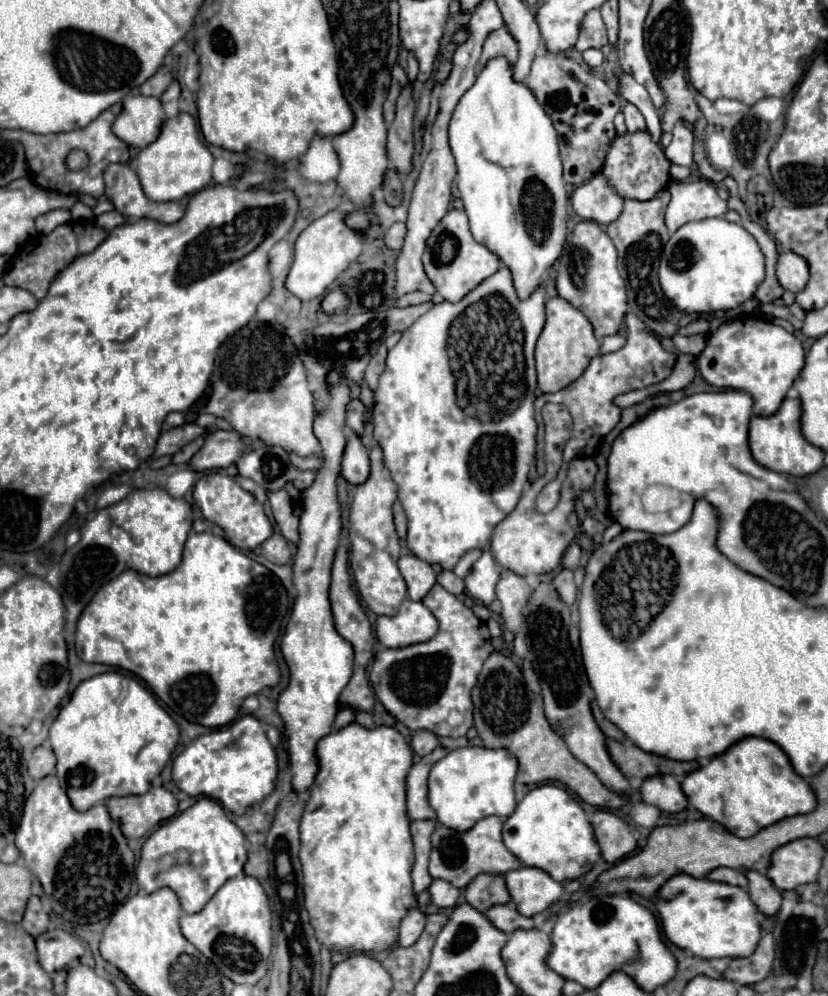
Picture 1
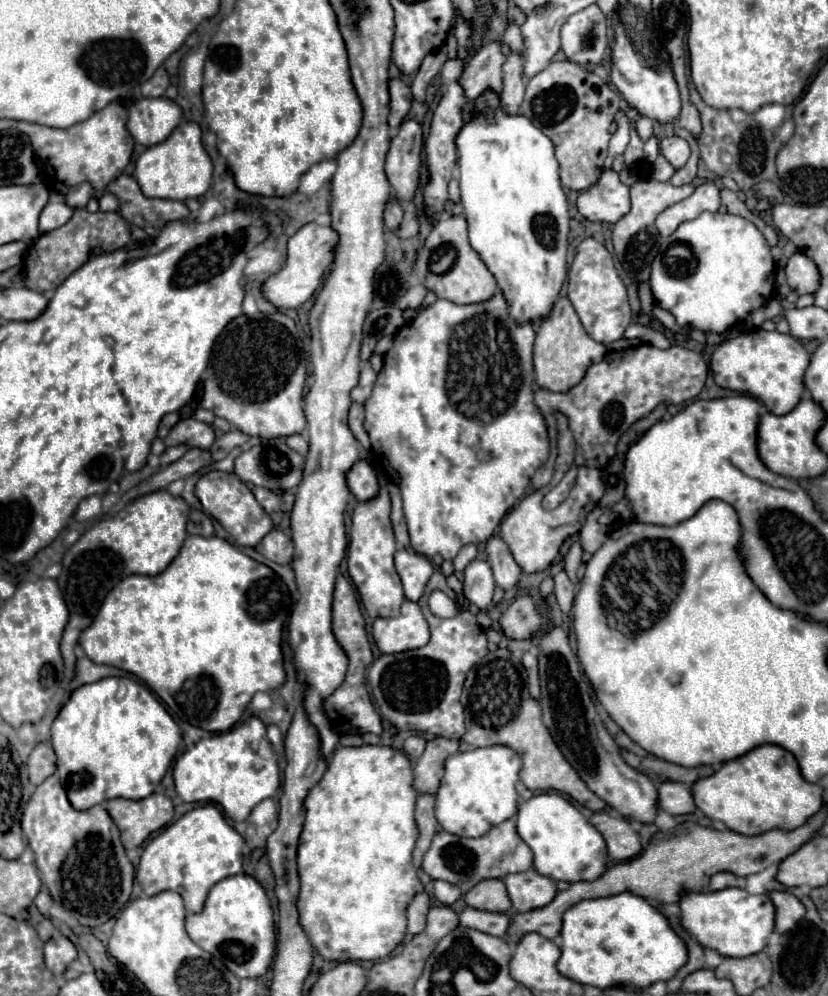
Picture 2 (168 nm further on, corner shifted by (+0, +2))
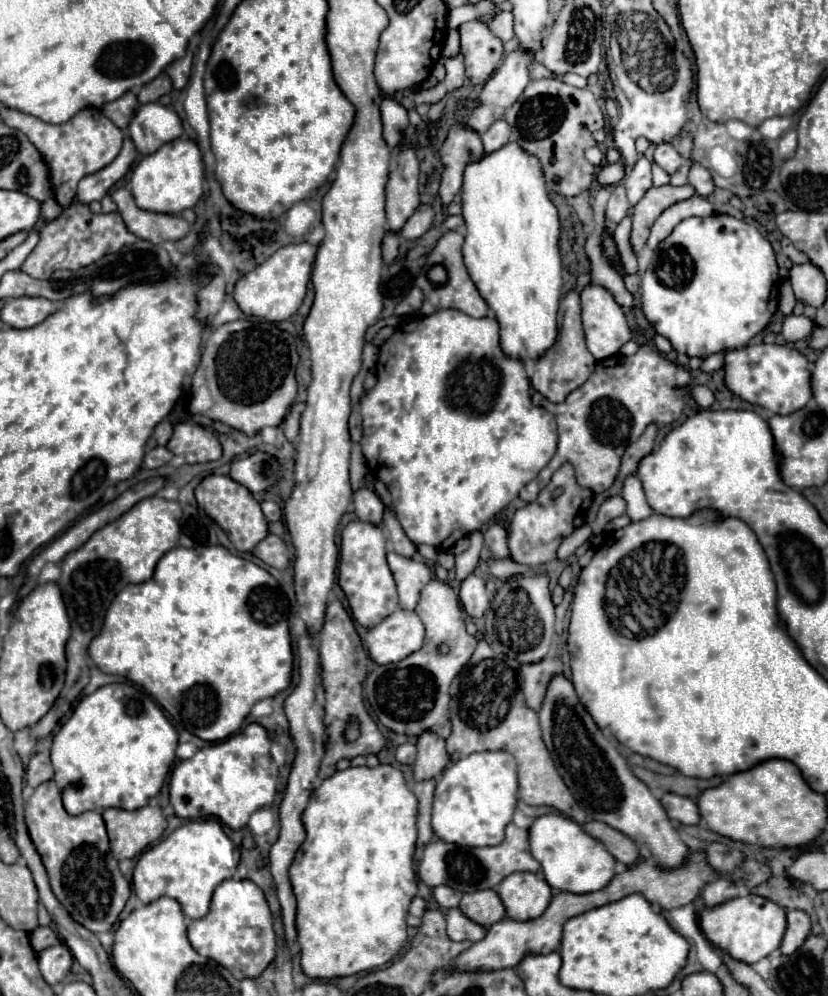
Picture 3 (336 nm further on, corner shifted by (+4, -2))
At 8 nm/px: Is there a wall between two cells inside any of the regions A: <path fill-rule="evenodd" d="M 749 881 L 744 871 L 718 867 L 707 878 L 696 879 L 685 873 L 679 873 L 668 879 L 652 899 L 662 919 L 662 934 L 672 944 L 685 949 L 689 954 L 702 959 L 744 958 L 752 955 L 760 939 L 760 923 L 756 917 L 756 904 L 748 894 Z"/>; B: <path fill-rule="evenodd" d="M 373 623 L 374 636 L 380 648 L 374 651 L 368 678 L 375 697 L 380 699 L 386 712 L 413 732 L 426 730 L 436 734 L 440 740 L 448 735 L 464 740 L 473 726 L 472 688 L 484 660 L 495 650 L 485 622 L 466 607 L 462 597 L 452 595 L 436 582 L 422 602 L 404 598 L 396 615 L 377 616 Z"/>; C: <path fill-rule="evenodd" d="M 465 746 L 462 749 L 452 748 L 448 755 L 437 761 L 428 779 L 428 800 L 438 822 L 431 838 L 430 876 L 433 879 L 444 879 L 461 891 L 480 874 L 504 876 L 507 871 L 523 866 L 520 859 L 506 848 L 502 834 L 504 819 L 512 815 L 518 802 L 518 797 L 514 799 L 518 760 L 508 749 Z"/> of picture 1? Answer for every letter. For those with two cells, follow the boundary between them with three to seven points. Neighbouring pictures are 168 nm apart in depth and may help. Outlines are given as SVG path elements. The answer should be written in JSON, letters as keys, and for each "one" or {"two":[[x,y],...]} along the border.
{"A":{"two":[[706,878],[726,883],[746,888]]},"B":{"two":[[423,602],[436,619],[437,631],[423,642],[398,648],[380,648]]},"C":{"two":[[503,819],[496,815],[486,816],[478,820],[468,830],[463,831],[438,823]]}}

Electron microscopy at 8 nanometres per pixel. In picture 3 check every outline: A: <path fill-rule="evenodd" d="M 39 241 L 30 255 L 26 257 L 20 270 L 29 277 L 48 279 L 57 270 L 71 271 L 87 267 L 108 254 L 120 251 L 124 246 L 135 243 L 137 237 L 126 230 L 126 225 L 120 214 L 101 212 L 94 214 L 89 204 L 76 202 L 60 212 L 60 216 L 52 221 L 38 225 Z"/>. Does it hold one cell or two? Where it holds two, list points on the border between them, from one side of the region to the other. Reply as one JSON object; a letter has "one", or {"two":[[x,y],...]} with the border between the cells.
{"A":"one"}

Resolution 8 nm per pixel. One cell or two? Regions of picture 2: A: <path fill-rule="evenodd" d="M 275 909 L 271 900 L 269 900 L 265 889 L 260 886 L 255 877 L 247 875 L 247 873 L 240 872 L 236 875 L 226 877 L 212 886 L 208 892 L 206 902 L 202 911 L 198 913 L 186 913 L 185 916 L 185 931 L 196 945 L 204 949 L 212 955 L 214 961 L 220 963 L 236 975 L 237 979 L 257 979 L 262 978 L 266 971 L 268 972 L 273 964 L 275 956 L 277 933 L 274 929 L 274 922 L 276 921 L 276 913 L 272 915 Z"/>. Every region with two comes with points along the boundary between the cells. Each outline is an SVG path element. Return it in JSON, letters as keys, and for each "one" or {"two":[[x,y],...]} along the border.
{"A":"one"}

